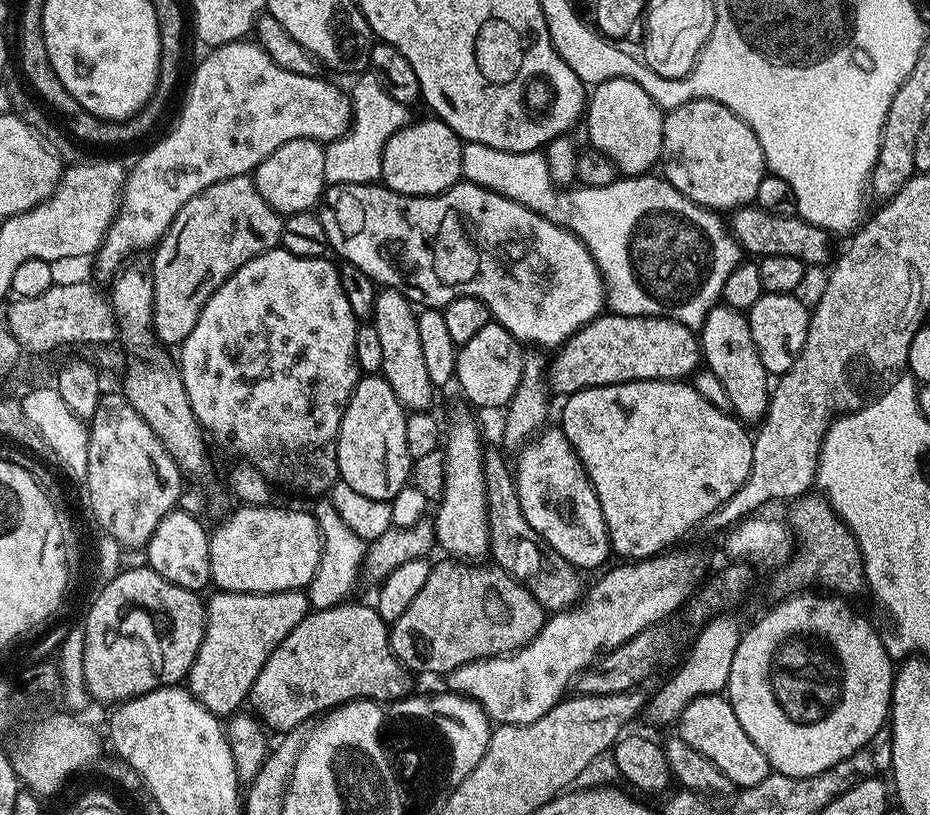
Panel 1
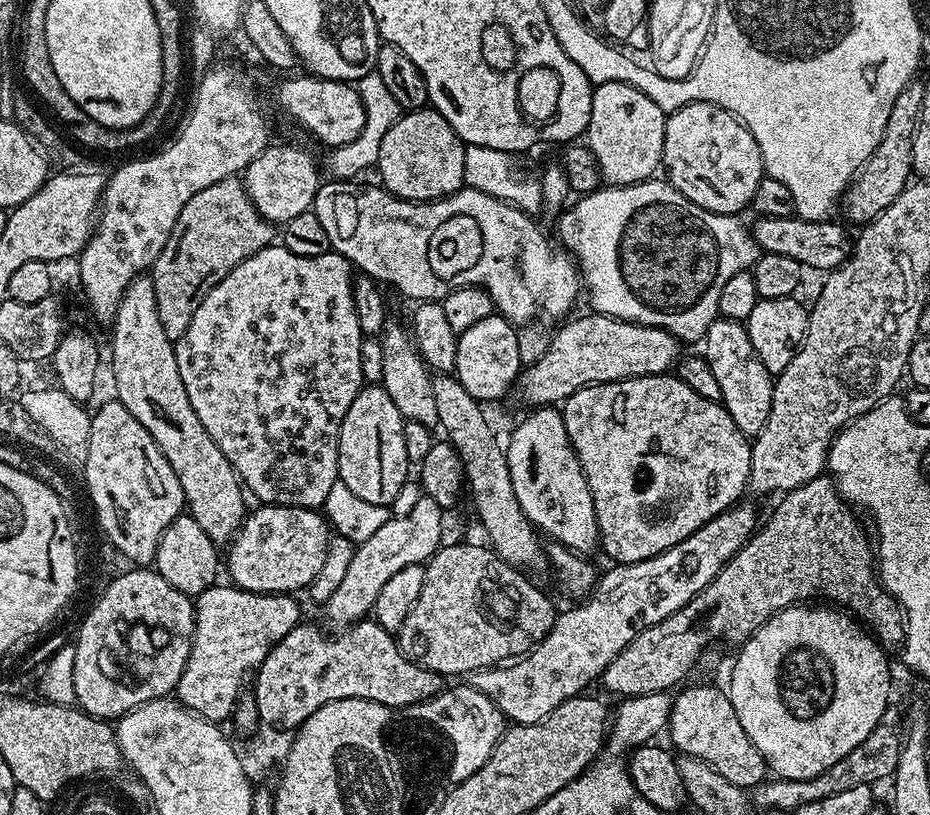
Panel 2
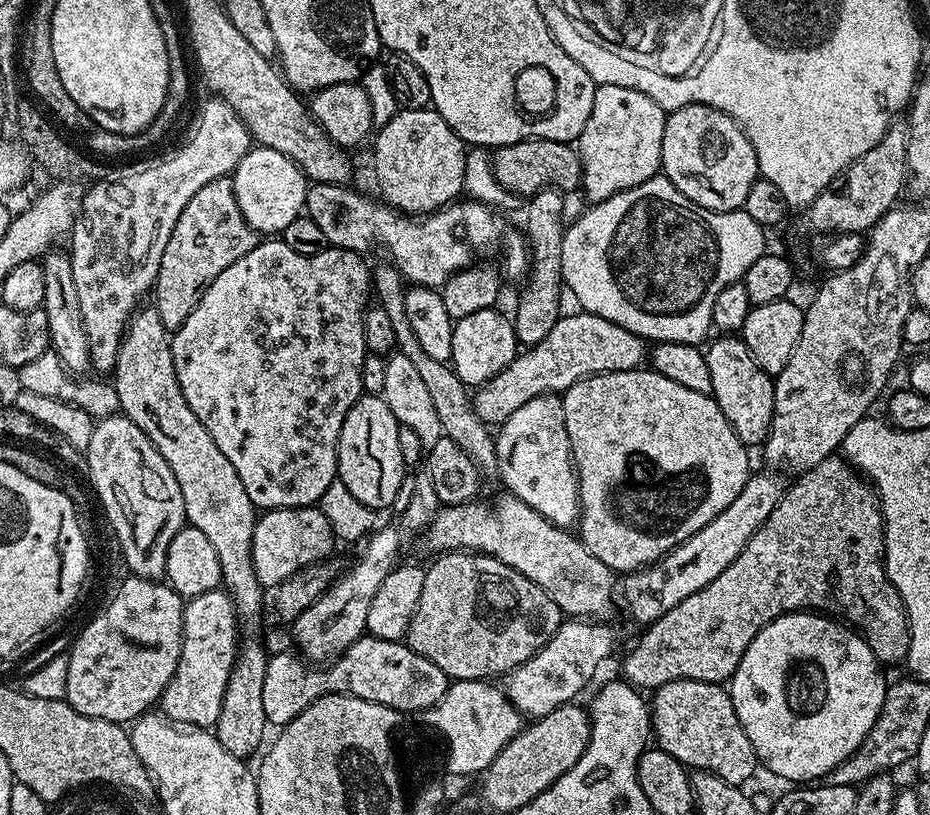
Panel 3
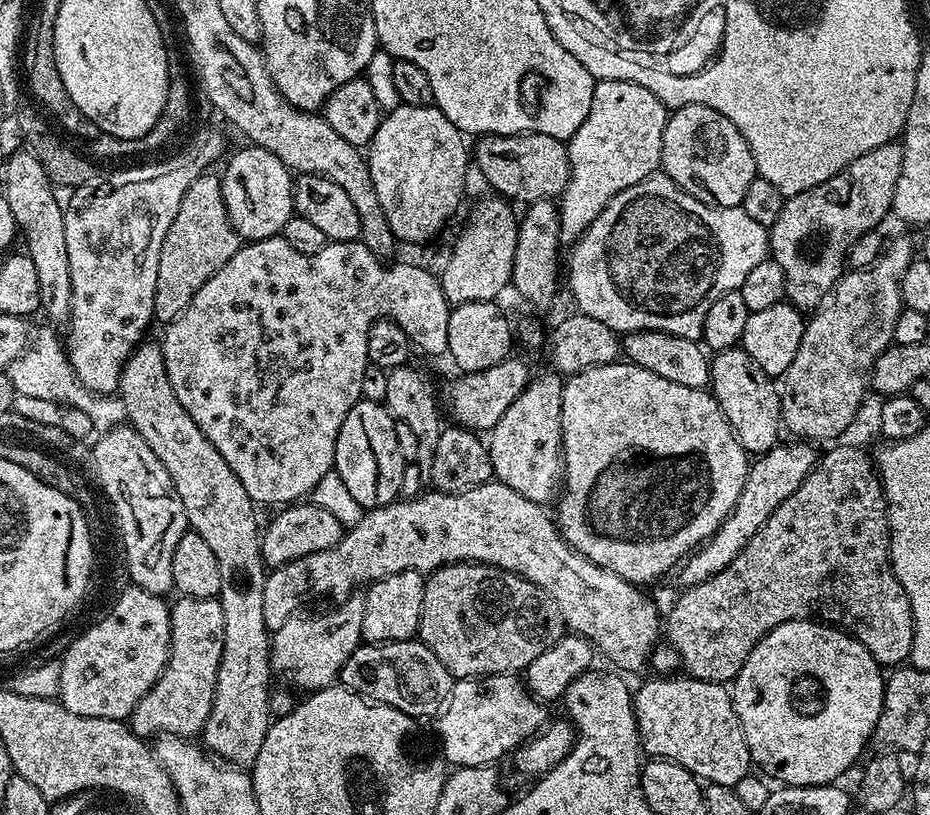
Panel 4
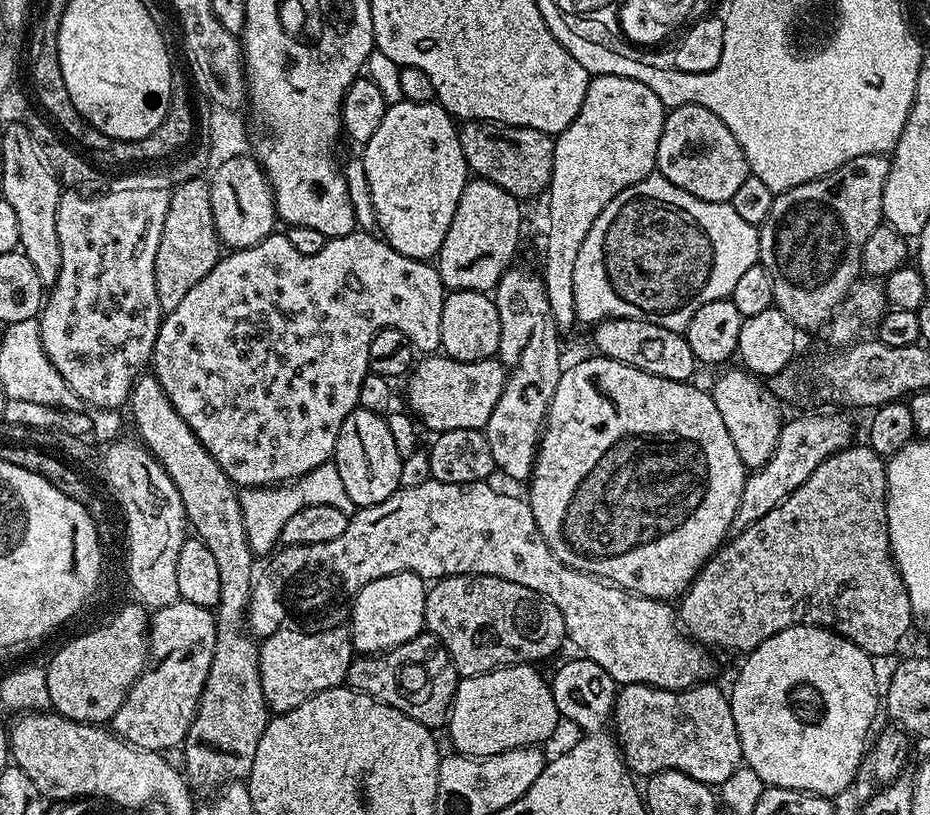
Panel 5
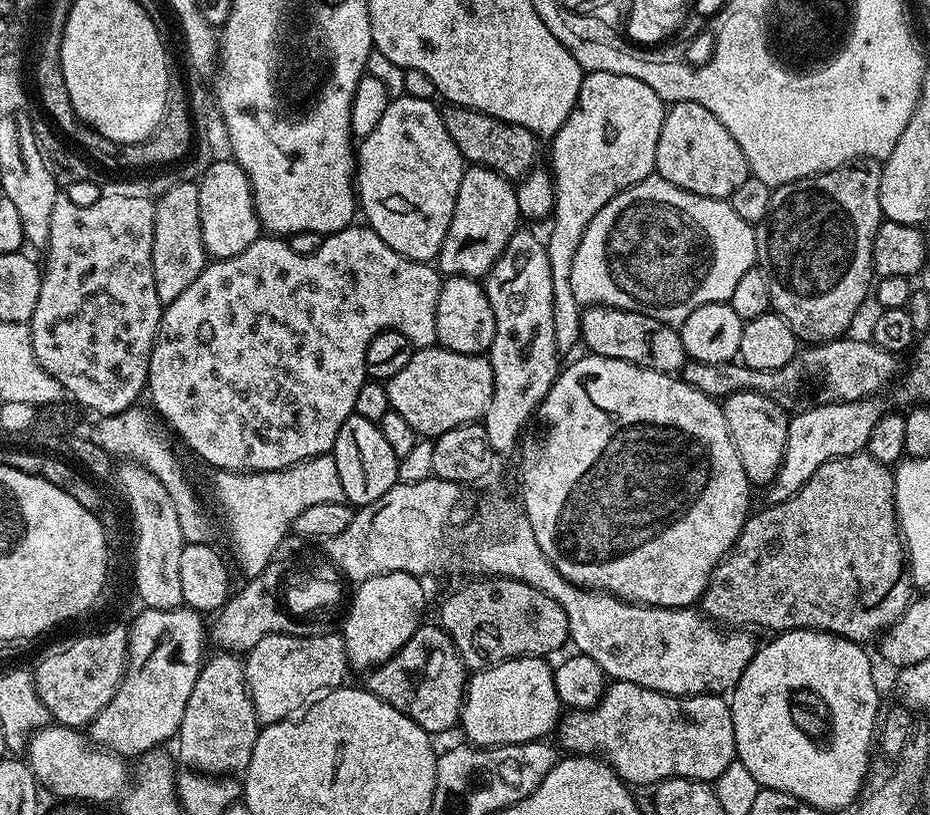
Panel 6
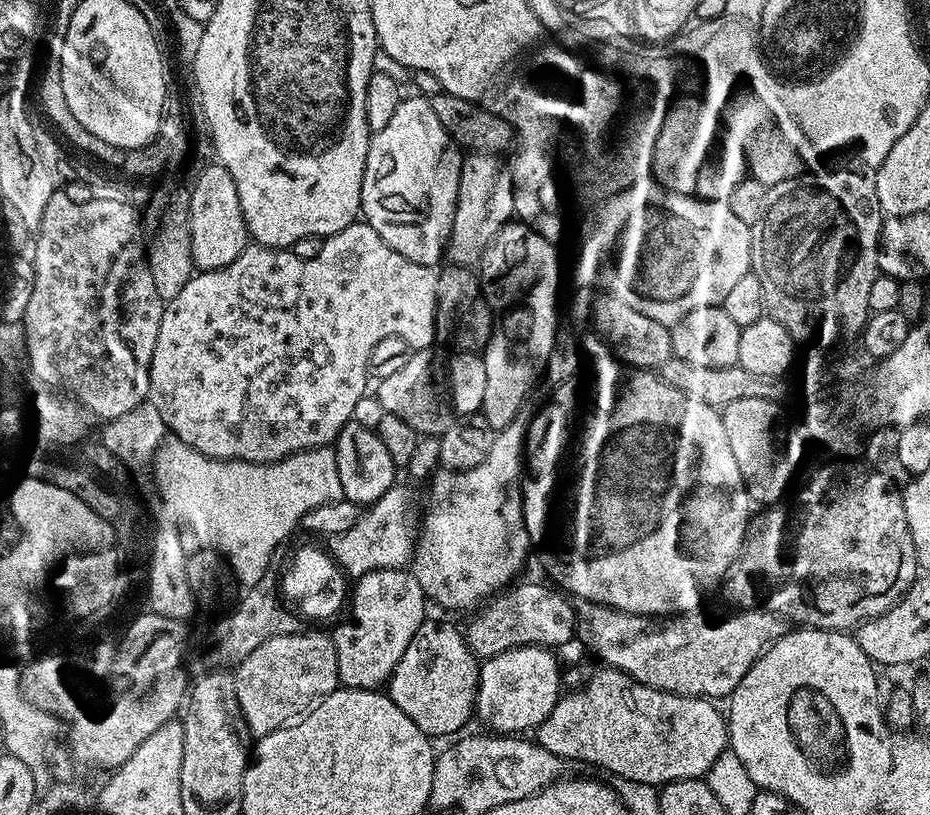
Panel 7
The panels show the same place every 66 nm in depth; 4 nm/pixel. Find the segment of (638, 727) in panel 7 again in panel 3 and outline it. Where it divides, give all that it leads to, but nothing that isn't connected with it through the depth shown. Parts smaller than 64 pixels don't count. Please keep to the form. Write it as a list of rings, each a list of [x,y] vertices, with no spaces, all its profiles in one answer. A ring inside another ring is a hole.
[[[675,680],[666,682],[666,686],[655,689],[650,696],[652,714],[652,736],[655,743],[666,754],[678,758],[678,762],[689,770],[712,772],[731,784],[747,785],[747,780],[758,769],[756,751],[738,722],[738,714],[732,705],[731,695],[721,685],[701,680]]]

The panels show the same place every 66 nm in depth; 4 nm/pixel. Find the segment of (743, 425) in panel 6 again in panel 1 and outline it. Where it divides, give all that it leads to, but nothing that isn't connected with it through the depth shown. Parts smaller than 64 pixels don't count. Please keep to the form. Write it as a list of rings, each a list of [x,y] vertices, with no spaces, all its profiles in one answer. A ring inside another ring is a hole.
[[[714,307],[710,314],[706,314],[706,322],[704,327],[699,329],[698,339],[703,363],[720,379],[722,386],[726,386],[732,412],[745,425],[759,425],[768,413],[770,373],[762,366],[762,358],[758,358],[747,315],[736,308]]]

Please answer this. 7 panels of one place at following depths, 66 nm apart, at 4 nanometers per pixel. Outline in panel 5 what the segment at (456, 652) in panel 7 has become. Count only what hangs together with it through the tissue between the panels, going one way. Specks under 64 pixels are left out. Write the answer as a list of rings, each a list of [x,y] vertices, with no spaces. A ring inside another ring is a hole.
[[[427,630],[383,654],[357,655],[348,667],[346,681],[355,692],[394,706],[394,710],[402,710],[402,714],[433,730],[447,721],[457,683],[458,673],[450,654],[440,645],[440,639]]]

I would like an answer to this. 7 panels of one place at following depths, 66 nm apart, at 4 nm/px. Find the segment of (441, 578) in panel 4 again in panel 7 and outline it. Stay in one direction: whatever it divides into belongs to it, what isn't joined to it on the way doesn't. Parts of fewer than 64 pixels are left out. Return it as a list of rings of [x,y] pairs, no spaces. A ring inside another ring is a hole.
[[[520,584],[509,587],[483,605],[466,627],[468,644],[477,658],[497,656],[511,648],[538,646],[560,650],[576,636],[576,609],[563,591],[544,584]]]

